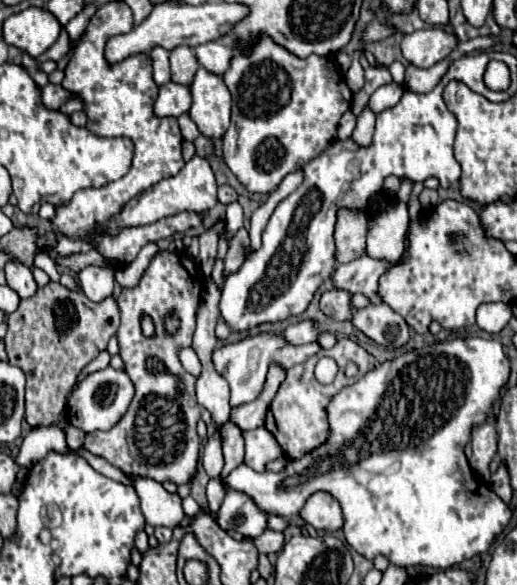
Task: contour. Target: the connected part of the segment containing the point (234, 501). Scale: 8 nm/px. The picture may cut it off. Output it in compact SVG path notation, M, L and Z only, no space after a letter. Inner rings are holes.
M226 492L218 510L218 526L244 536L260 536L268 528L268 514L262 512L244 492Z

